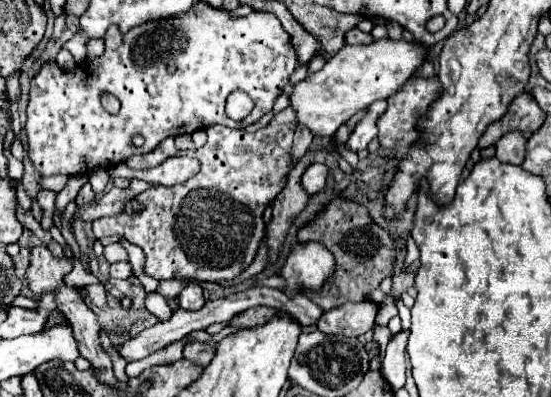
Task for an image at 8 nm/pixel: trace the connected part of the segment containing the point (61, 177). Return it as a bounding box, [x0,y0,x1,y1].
[40,174,70,192]

